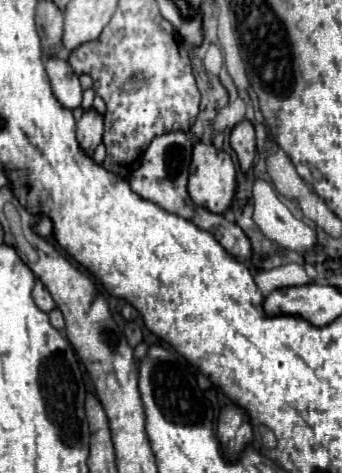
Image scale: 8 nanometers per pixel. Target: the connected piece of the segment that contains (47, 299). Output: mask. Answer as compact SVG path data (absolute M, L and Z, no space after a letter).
M41 280L35 282L35 288L33 288L33 300L35 300L35 304L37 304L43 312L51 312L51 310L55 308L55 302L53 302L51 294L47 292L47 288L43 286Z

